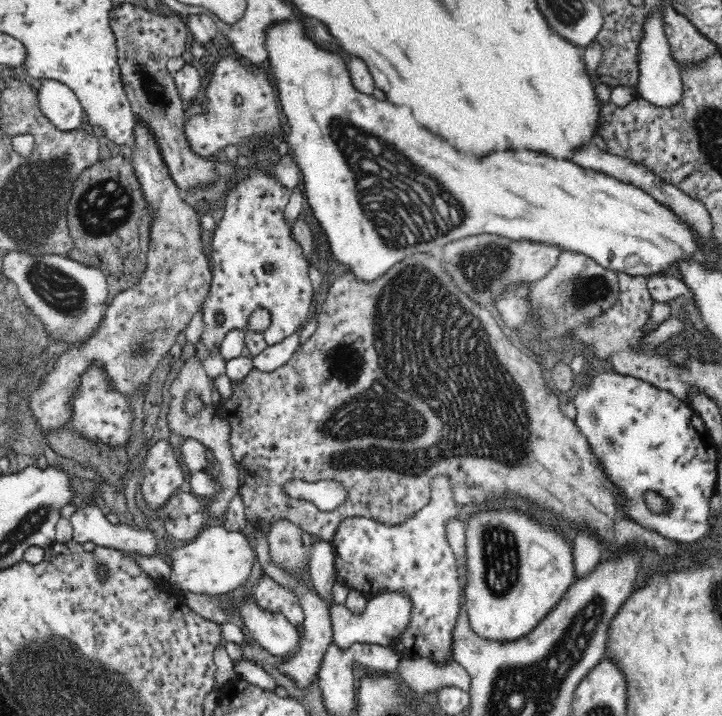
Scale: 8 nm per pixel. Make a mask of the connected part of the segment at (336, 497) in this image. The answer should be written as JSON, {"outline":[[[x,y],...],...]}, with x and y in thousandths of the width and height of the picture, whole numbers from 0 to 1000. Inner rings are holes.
{"outline":[[[464,670],[443,673],[443,676],[404,672],[398,679],[398,687],[410,696],[435,697],[442,711],[452,715],[471,709],[483,694],[483,684]]]}

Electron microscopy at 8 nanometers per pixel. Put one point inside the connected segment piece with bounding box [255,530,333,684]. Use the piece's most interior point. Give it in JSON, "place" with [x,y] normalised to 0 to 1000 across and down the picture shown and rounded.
{"place":[438,874]}

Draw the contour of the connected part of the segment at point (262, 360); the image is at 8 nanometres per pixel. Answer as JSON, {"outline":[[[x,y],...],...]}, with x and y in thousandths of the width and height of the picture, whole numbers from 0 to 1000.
{"outline":[[[416,458],[407,461],[402,469],[396,469],[391,478],[368,486],[361,494],[349,500],[350,514],[363,520],[377,520],[402,503],[416,480]]]}

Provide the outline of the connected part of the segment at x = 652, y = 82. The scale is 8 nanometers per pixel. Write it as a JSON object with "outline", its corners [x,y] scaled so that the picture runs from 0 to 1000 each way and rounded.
{"outline":[[[900,24],[893,31],[893,52],[888,59],[886,74],[886,115],[882,128],[886,138],[898,142],[904,151],[934,151],[936,145],[947,140],[947,113],[939,91],[928,80],[925,57],[917,41],[917,29],[911,24]]]}

